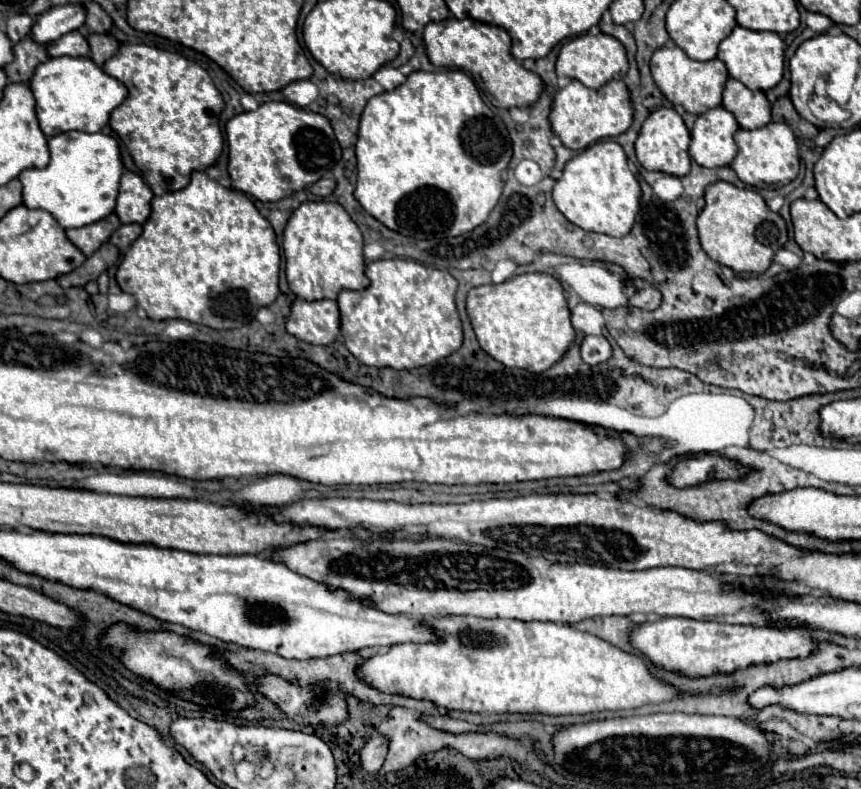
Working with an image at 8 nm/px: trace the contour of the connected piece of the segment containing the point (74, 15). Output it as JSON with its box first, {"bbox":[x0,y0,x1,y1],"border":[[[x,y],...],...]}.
{"bbox":[30,3,86,45],"border":[[[70,3],[58,5],[34,19],[30,37],[36,43],[46,45],[70,31],[76,31],[84,23],[84,19],[86,19],[86,9],[82,5],[70,5]]]}

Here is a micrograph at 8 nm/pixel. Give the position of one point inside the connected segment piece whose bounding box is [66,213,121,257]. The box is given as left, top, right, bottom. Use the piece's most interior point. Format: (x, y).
(87, 239)

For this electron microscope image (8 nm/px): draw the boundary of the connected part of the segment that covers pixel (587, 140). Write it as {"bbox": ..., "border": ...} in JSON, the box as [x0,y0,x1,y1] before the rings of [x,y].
{"bbox":[548,81,632,151],"border":[[[570,81],[564,89],[556,91],[548,121],[564,147],[582,151],[588,145],[608,139],[608,137],[616,137],[630,127],[632,105],[628,97],[630,97],[628,89],[622,81],[608,81],[600,89],[588,89],[580,81]]]}

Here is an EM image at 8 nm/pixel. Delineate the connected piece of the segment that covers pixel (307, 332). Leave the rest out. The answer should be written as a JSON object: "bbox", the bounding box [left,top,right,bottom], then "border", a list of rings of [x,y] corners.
{"bbox":[286,301,340,345],"border":[[[302,301],[292,303],[286,319],[286,331],[310,345],[328,345],[336,339],[340,327],[340,313],[336,301]]]}

